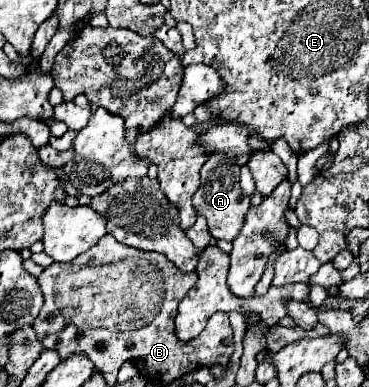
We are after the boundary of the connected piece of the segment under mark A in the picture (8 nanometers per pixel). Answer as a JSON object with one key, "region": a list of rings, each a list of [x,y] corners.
{"region":[[[209,154],[203,170],[201,170],[201,186],[193,196],[193,206],[197,214],[207,218],[209,234],[217,240],[233,240],[245,220],[245,214],[249,210],[251,198],[247,194],[241,194],[239,186],[239,166],[233,156],[229,154]]]}

